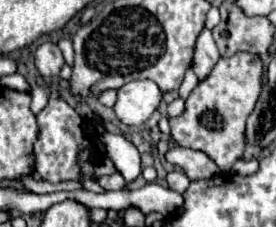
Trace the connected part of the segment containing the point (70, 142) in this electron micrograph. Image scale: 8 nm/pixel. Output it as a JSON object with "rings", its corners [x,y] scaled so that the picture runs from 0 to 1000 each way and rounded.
{"rings":[[[188,396],[174,467],[138,502],[138,555],[145,555],[145,608],[123,634],[138,767],[159,793],[174,793],[174,802],[225,802],[225,793],[275,793],[275,784],[290,784],[290,740],[283,740],[283,714],[275,714],[275,670],[297,643],[341,652],[341,634],[319,608],[319,590],[304,581],[319,564],[312,537],[232,441],[210,441],[203,396]]]}

